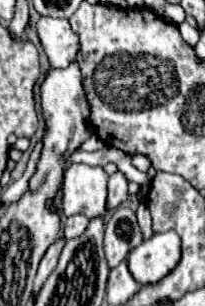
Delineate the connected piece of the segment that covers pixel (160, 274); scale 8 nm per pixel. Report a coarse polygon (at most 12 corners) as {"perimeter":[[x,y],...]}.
{"perimeter":[[153,235],[127,257],[139,285],[161,281],[177,267],[181,239]]}

